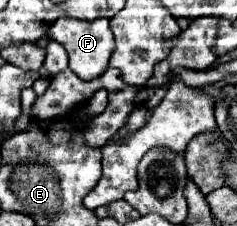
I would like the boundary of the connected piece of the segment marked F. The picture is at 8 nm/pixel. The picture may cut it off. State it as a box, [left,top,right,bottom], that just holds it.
[47,17,115,81]

